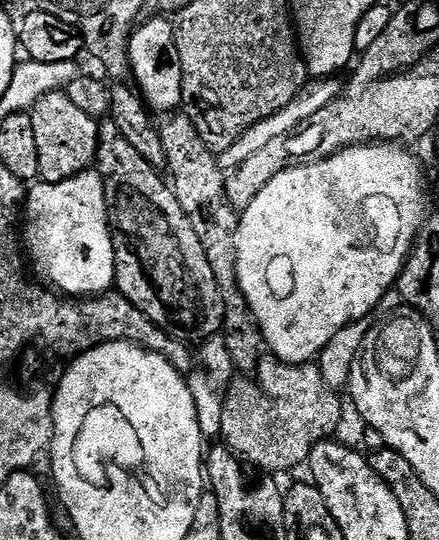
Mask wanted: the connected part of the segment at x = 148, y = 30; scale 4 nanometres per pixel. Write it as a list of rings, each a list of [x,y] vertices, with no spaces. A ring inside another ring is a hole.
[[[157,18],[141,23],[128,39],[128,60],[135,87],[149,109],[157,113],[179,109],[184,103],[184,67],[173,21]],[[157,108],[157,109],[156,109]],[[171,108],[176,108],[172,109]]]

